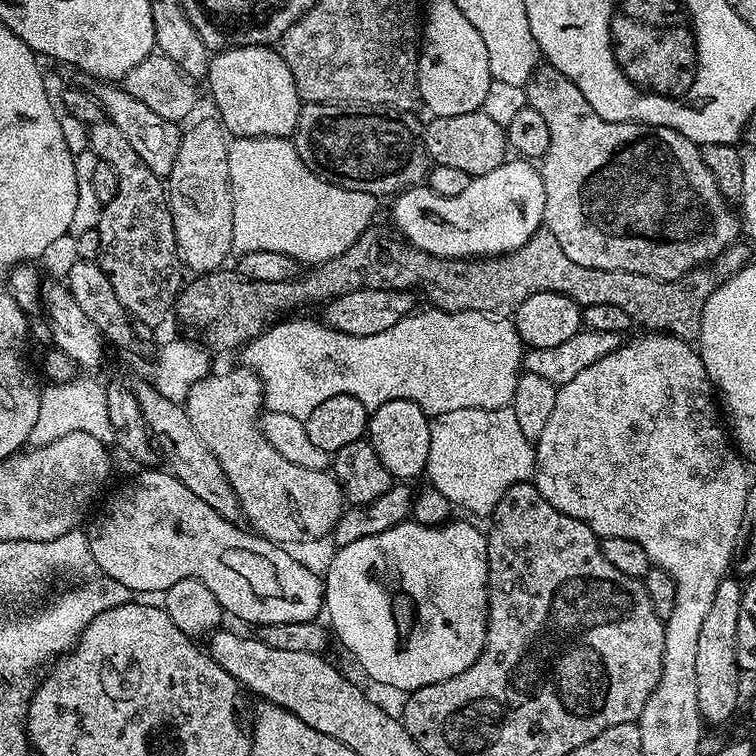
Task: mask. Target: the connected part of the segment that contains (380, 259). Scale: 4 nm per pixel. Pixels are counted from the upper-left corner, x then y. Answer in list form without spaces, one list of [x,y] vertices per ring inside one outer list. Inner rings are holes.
[[[379,226],[367,228],[349,248],[342,250],[342,254],[286,282],[254,282],[240,275],[236,270],[232,272],[217,270],[197,275],[192,278],[196,280],[190,281],[189,284],[187,281],[181,287],[174,305],[174,316],[177,316],[188,328],[205,328],[204,340],[210,347],[239,349],[249,340],[254,340],[268,331],[281,318],[292,314],[287,312],[292,312],[295,308],[304,308],[307,304],[323,306],[329,300],[338,298],[342,294],[350,294],[354,290],[402,290],[403,292],[415,290],[433,304],[433,309],[441,312],[477,312],[501,318],[515,317],[518,306],[522,306],[526,298],[539,292],[553,292],[569,296],[575,304],[581,306],[618,306],[626,310],[626,314],[630,314],[633,325],[641,324],[644,327],[641,329],[663,330],[665,333],[692,342],[700,334],[702,306],[706,306],[706,298],[710,298],[717,284],[722,284],[734,274],[738,274],[738,270],[742,270],[753,259],[753,245],[748,242],[737,242],[725,248],[721,256],[712,261],[710,270],[701,266],[695,268],[693,272],[687,272],[677,280],[659,280],[622,270],[594,270],[590,266],[578,266],[578,262],[572,261],[562,251],[562,246],[558,246],[558,238],[554,238],[554,234],[550,234],[550,230],[543,226],[522,247],[513,252],[507,252],[505,256],[467,260],[443,260],[437,256],[419,252],[413,244],[409,244],[407,240],[397,235],[391,227],[388,228],[379,228]]]

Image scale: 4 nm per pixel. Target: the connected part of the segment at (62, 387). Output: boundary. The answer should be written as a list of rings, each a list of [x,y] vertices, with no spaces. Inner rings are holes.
[[[80,375],[71,380],[49,383],[47,385],[49,388],[45,387],[41,391],[38,402],[38,418],[34,422],[34,430],[28,439],[28,444],[31,447],[41,448],[44,444],[54,442],[58,438],[66,438],[66,434],[75,432],[85,432],[99,440],[111,437],[105,385],[101,381],[91,380],[88,377],[91,375]]]

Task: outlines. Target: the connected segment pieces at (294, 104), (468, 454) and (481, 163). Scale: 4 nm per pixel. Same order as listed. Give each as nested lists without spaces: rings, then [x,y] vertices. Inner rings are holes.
[[[247,44],[217,51],[209,59],[206,83],[216,103],[215,115],[233,137],[288,138],[295,133],[302,101],[294,86],[294,74],[290,74],[290,66],[275,47]]]
[[[511,407],[482,410],[450,410],[450,414],[433,416],[430,420],[430,454],[426,480],[431,487],[440,491],[449,505],[465,508],[476,516],[491,517],[502,494],[515,484],[529,483],[536,474],[536,450],[533,441],[527,440],[514,418]]]
[[[485,112],[454,114],[453,116],[432,116],[429,124],[422,128],[424,151],[432,164],[455,166],[457,170],[466,170],[468,176],[490,174],[509,155],[508,134],[506,128],[498,125]]]

